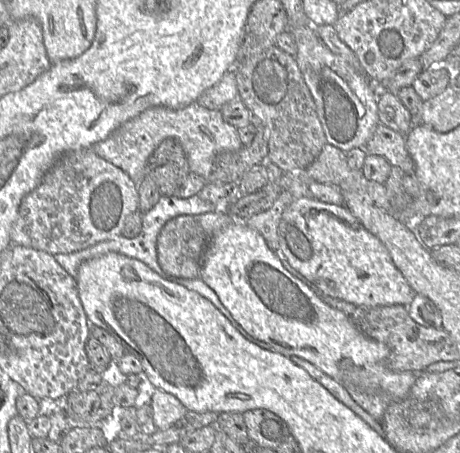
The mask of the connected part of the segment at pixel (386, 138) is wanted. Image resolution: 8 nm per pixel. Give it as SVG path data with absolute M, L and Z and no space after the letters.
M379 123L364 149L368 154L384 157L391 166L399 167L404 173L414 173L415 164L407 151L405 137L406 135Z

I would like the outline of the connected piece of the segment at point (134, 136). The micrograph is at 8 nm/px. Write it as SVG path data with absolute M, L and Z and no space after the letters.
M196 101L180 109L155 106L120 125L105 140L97 142L91 149L99 157L123 170L135 184L145 176L149 156L166 138L179 140L188 160L190 172L207 179L215 157L223 151L237 151L242 144L238 129L223 119L219 109L208 109Z

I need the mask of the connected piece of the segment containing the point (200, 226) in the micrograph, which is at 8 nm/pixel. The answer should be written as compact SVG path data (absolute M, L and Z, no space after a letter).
M209 212L198 215L181 215L168 221L157 238L157 260L164 272L183 279L200 277L203 255L211 239L236 222L228 213Z

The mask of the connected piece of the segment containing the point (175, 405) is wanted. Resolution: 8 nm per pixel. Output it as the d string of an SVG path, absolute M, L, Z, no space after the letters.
M155 389L150 401L153 411L153 421L158 430L166 430L181 419L187 408L172 394L161 389Z

